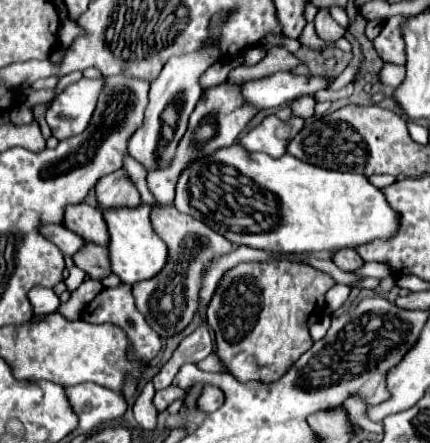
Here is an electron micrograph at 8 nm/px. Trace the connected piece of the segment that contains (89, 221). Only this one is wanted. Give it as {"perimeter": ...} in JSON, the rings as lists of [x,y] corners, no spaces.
{"perimeter":[[[87,203],[71,205],[65,211],[65,227],[77,235],[81,235],[87,243],[99,243],[107,247],[109,231],[99,207],[91,207]]]}

